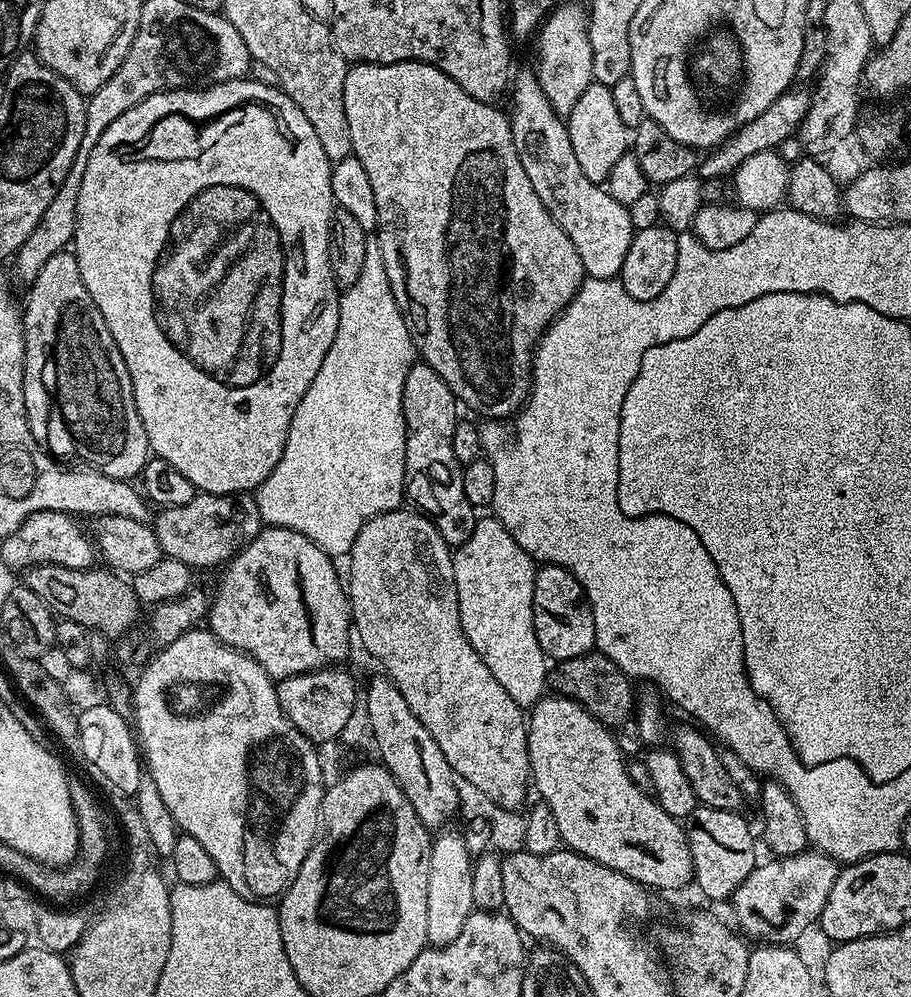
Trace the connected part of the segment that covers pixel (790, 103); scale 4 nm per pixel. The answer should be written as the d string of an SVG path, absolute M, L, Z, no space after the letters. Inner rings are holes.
M789 90L780 96L766 110L762 110L762 114L758 118L754 118L754 122L748 122L746 126L742 126L737 132L733 132L719 148L713 148L707 153L708 156L699 161L698 172L701 177L704 176L724 176L731 177L736 167L742 162L746 162L746 158L750 158L759 152L770 152L779 149L783 140L792 140L797 135L797 129L800 123L806 118L807 110L811 106L812 92L796 92L797 90Z

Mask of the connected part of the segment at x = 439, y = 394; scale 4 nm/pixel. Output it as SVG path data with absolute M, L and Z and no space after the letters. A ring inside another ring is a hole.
M423 362L413 364L412 369L406 374L406 382L402 386L402 414L408 431L402 488L407 499L409 496L417 504L415 507L431 520L449 546L459 546L466 542L478 521L477 509L466 502L466 494L462 490L463 467L458 462L458 458L454 458L454 426L458 422L456 408L458 409L456 396L450 390L450 386L446 386L446 382L442 382L442 378L438 378L434 369Z

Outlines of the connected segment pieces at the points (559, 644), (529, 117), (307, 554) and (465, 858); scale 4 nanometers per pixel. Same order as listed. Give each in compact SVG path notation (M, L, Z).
M557 564L536 568L533 594L534 631L549 661L569 660L596 648L594 614L590 602L574 574Z
M522 70L517 76L515 73L511 92L512 112L510 111L509 119L511 138L522 168L526 171L526 178L529 178L535 194L541 199L542 206L546 207L547 212L574 243L574 248L582 260L585 275L596 280L615 279L624 264L624 257L636 232L630 222L627 207L616 202L605 187L592 183L586 178L582 166L574 155L574 148L570 144L568 127L550 106L535 71Z
M265 527L227 561L216 588L216 597L214 594L210 600L207 631L213 632L226 646L251 656L273 678L297 676L339 665L348 652L348 632L350 636L353 622L341 573L339 576L332 564L335 564L333 557L327 556L310 542L310 538L298 534L293 528Z
M441 831L434 839L427 875L426 932L431 947L448 945L458 938L466 918L474 910L471 883L473 859L467 852L465 840L459 831Z

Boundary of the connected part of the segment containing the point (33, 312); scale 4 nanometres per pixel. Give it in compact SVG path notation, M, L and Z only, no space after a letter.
M68 250L54 254L38 270L38 278L32 281L27 292L28 301L22 304L24 401L34 438L43 442L53 457L77 456L88 463L85 465L89 469L110 478L131 481L139 477L150 459L150 449L134 402L130 374L98 306L94 306L94 298L90 298L82 282L75 255Z

